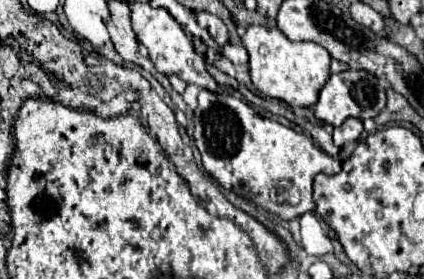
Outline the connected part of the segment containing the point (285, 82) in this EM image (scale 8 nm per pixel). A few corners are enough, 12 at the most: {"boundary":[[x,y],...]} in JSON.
{"boundary":[[278,27],[242,37],[254,87],[312,107],[330,77],[330,53]]}

